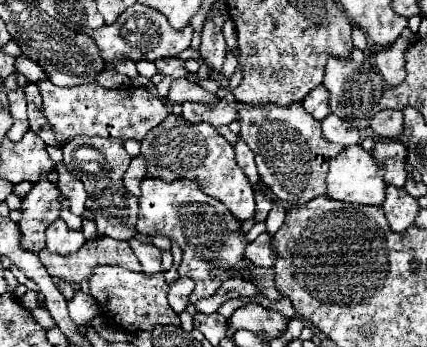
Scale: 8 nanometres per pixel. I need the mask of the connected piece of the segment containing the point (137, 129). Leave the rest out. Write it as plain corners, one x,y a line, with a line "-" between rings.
49,79
39,81
37,87
43,99
43,115
55,131
55,139
59,141
57,147
65,147
75,135
99,135
117,137
121,141
143,141
145,135
167,117
167,107
163,99
159,99
147,89
107,89
97,83
79,87
57,87

